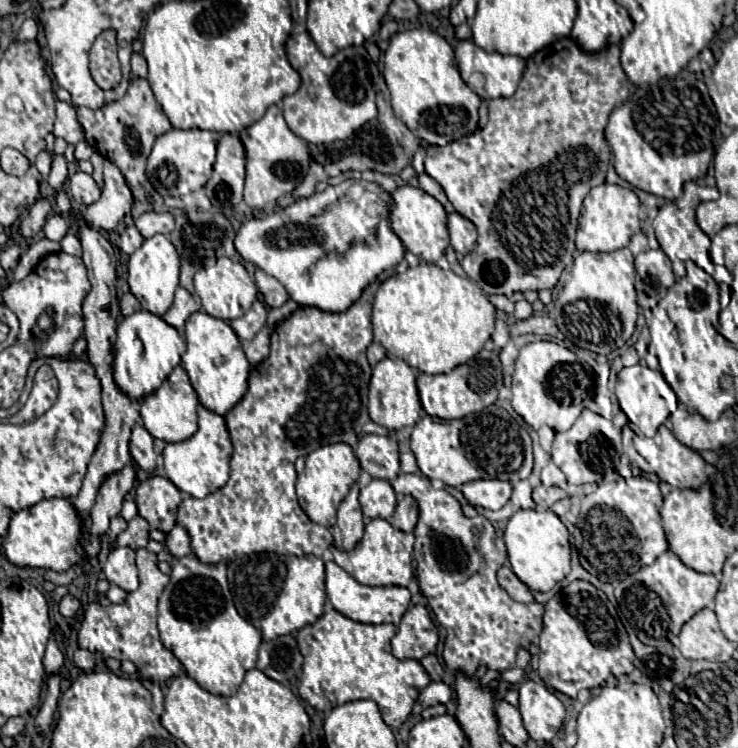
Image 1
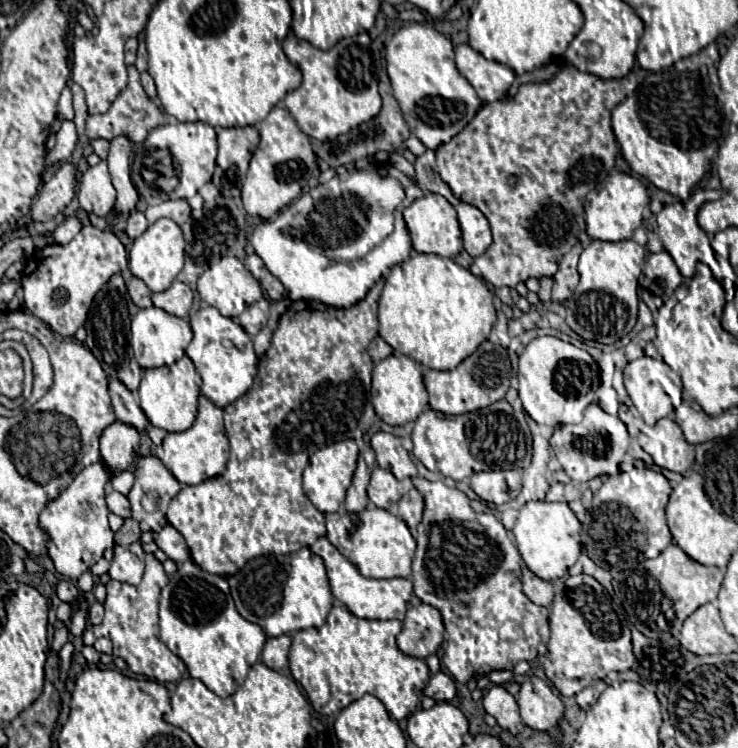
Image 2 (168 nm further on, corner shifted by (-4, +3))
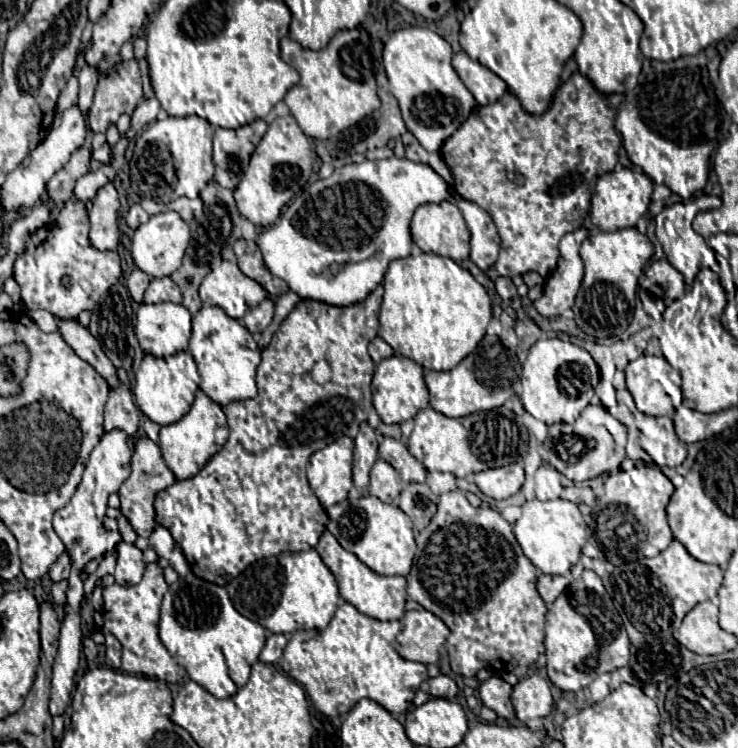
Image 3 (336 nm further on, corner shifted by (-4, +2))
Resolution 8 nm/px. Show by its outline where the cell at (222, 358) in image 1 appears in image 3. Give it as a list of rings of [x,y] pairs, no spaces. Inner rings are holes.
[[[205,305],[193,315],[189,351],[199,369],[199,389],[207,393],[215,403],[227,405],[233,401],[253,399],[257,395],[255,369],[261,361],[261,349],[257,347],[251,333],[237,319],[227,317],[221,307]]]

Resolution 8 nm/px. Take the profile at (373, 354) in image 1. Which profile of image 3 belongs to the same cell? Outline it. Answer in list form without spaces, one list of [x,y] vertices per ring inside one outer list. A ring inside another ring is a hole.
[[[375,337],[375,339],[369,343],[369,355],[371,355],[371,359],[373,359],[375,363],[379,363],[381,359],[391,357],[391,355],[393,355],[393,349],[391,349],[391,345],[387,345],[381,337]]]

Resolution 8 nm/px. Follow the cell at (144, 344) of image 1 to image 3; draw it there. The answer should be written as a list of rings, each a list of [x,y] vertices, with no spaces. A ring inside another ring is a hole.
[[[177,303],[141,305],[137,311],[135,335],[145,353],[169,357],[187,349],[191,337],[191,315]]]

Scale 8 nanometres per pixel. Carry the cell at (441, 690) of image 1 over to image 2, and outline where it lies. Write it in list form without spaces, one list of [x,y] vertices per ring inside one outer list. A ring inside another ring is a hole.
[[[437,672],[437,674],[431,676],[423,694],[433,698],[435,702],[449,702],[455,696],[455,682],[453,682],[451,676],[447,676],[443,672]]]

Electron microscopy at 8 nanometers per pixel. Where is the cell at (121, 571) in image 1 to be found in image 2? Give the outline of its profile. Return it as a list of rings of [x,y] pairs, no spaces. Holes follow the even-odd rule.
[[[135,542],[129,546],[115,546],[109,576],[113,580],[137,586],[143,576],[143,558],[145,558],[145,552],[141,548],[141,542]]]

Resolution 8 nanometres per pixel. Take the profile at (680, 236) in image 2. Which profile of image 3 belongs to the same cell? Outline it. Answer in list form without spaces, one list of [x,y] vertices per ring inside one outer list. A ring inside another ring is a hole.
[[[702,194],[699,197],[693,198],[688,202],[678,202],[671,207],[665,207],[661,211],[661,215],[655,217],[655,223],[657,223],[657,239],[659,243],[663,245],[663,251],[665,251],[665,257],[667,261],[685,277],[685,283],[687,285],[693,285],[693,279],[697,275],[697,271],[701,269],[701,252],[707,250],[708,247],[705,239],[693,231],[691,227],[691,221],[693,217],[700,211],[717,209],[721,207],[722,200],[717,196]]]

